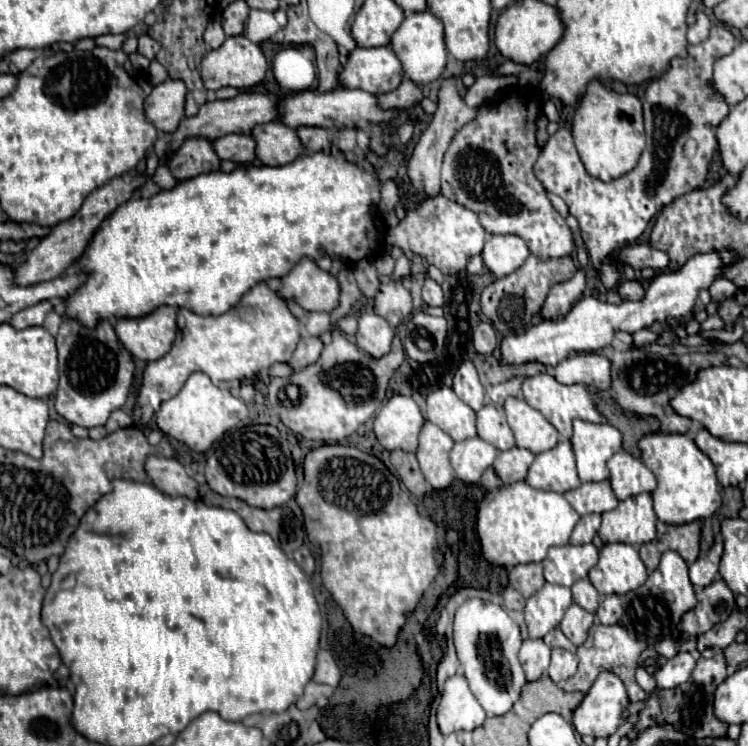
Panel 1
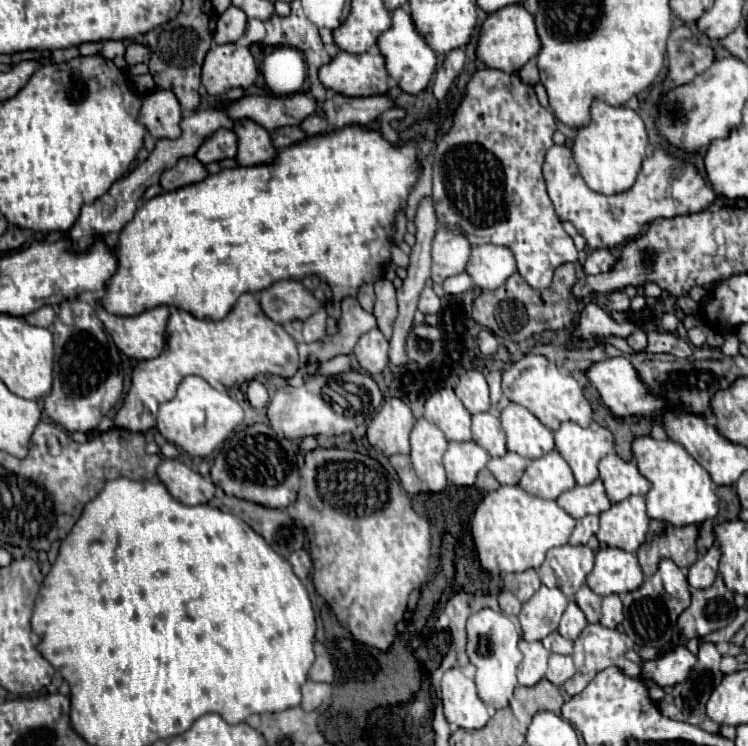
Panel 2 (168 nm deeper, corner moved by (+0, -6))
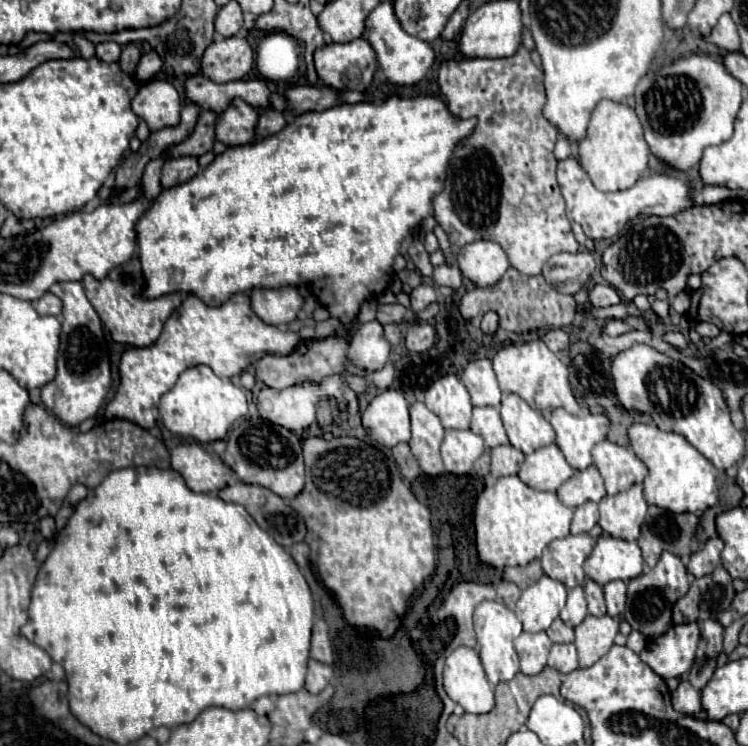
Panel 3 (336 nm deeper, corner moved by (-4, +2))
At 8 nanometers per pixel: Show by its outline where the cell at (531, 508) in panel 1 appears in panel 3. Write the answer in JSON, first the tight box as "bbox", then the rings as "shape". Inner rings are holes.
{"bbox":[474,475,572,567],"shape":[[[518,475],[500,477],[492,487],[486,487],[474,509],[474,527],[476,527],[476,549],[480,561],[492,567],[506,567],[506,565],[526,565],[532,559],[538,559],[542,555],[542,549],[560,537],[566,537],[570,533],[570,521],[572,521],[572,509],[566,507],[556,491],[536,491],[522,483]]]}

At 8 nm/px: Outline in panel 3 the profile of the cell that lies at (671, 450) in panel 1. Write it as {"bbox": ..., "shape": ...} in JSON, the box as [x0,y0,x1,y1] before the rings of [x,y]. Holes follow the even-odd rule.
{"bbox":[628,423,725,513],"shape":[[[634,423],[628,429],[628,437],[632,451],[648,467],[648,475],[644,479],[644,499],[650,505],[672,513],[696,513],[718,503],[716,477],[725,471],[716,469],[682,435],[660,431],[654,423]]]}

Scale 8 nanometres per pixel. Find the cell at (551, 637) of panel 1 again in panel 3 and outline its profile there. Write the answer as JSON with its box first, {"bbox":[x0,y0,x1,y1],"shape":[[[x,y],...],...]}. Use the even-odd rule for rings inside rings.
{"bbox":[546,619,574,643],"shape":[[[556,619],[546,633],[554,643],[572,643],[574,641],[574,629],[566,627],[560,619]]]}

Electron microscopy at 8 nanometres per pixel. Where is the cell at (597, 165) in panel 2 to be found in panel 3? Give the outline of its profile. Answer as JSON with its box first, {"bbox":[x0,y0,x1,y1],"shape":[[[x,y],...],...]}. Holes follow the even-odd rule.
{"bbox":[580,101,648,191],"shape":[[[600,101],[592,111],[592,119],[588,125],[586,137],[580,141],[580,165],[592,179],[594,187],[600,191],[620,191],[632,187],[640,177],[646,175],[648,169],[648,145],[644,143],[640,121],[624,103]]]}

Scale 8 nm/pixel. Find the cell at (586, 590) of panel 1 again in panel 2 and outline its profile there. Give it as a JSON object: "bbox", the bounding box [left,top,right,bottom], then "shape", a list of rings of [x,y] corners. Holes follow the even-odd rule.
{"bbox":[574,585,602,623],"shape":[[[582,585],[576,595],[574,595],[578,607],[584,611],[588,623],[598,623],[600,619],[600,603],[602,603],[602,597],[596,595],[588,585]]]}

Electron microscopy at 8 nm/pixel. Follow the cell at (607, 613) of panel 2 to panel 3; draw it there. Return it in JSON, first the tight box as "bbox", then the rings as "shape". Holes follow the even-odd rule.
{"bbox":[604,581,627,617],"shape":[[[610,581],[608,585],[604,585],[604,595],[606,595],[608,615],[620,617],[626,605],[627,584],[624,581]]]}

